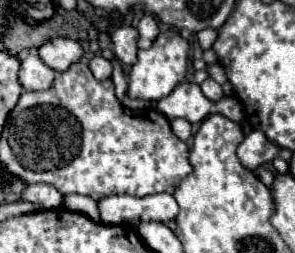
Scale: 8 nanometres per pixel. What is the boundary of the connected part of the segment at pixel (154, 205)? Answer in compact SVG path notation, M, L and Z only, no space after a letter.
M157 193L147 197L131 195L111 195L99 201L101 221L107 225L131 225L159 221L169 223L177 217L179 205L169 193Z

